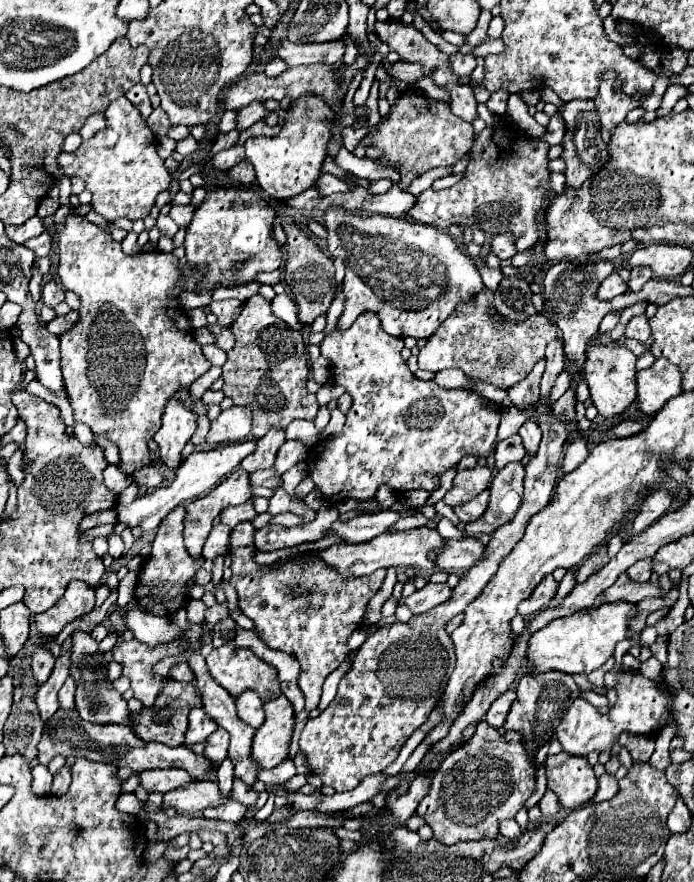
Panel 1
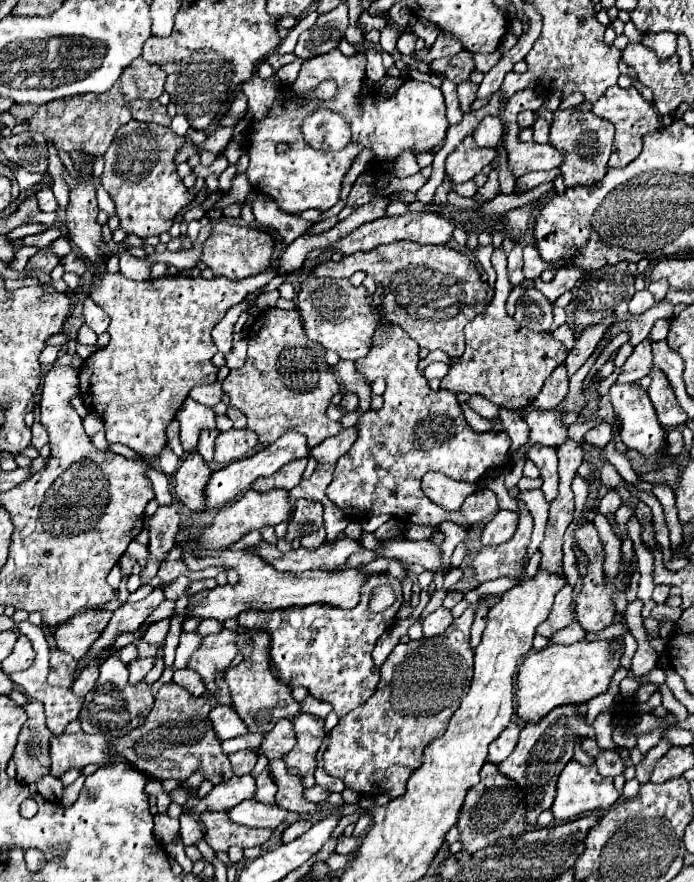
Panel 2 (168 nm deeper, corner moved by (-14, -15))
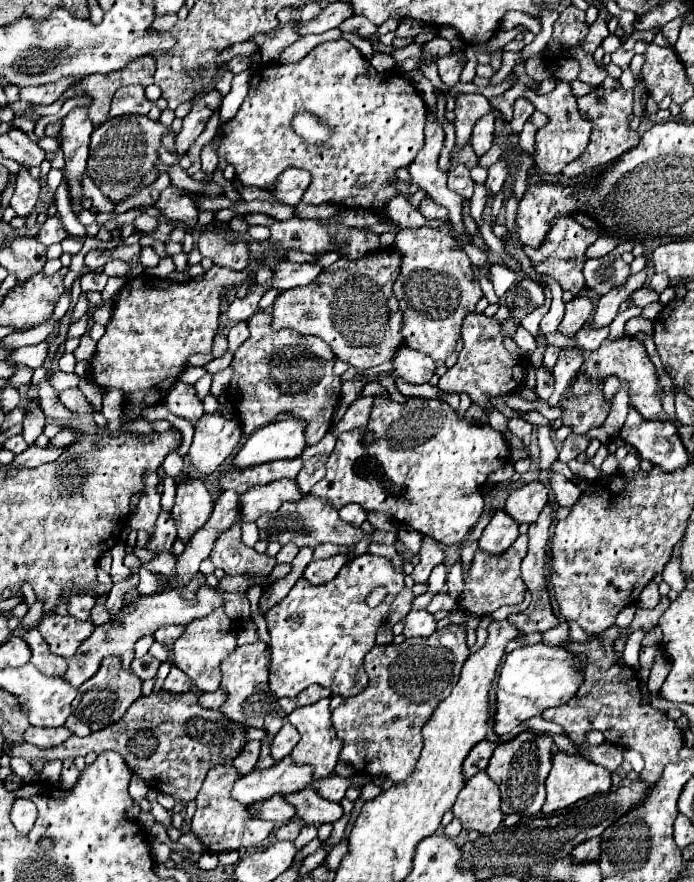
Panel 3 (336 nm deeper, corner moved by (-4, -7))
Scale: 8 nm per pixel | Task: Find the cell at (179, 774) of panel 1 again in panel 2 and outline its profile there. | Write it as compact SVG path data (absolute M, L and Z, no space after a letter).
M233 776L231 780L213 786L213 790L199 798L195 792L187 794L185 806L193 814L203 814L205 810L227 810L243 800L253 798L255 794L255 780L251 776Z

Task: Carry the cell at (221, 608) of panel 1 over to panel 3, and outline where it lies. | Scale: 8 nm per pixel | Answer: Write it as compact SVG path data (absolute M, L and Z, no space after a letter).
M167 626L167 628L161 628L155 632L155 640L159 644L163 644L165 648L173 648L175 640L183 634L183 626Z

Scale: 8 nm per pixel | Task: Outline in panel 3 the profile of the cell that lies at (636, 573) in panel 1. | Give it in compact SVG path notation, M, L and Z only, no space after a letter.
M649 582L649 586L643 588L639 600L637 600L637 606L639 608L655 608L659 604L661 596L659 596L659 588L655 582Z

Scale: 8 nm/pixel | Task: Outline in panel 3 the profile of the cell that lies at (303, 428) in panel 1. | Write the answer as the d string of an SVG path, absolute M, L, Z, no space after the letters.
M287 418L259 428L233 458L235 468L249 468L279 458L299 458L305 450L305 420Z

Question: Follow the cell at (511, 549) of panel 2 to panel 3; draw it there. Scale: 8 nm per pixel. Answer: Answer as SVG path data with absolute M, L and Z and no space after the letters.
M521 534L513 542L509 552L503 552L499 556L491 556L487 552L477 550L473 560L471 560L471 568L463 574L465 586L463 586L461 596L457 598L459 610L463 610L471 616L483 618L483 616L491 614L493 610L497 610L499 606L505 606L505 604L519 606L523 602L523 596L525 596L525 584L523 584L521 572L519 572L525 554L527 554L527 536L525 534Z

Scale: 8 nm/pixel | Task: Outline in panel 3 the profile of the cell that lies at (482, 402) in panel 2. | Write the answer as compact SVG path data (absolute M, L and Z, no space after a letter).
M491 410L491 414L489 414L489 424L491 424L493 428L497 428L499 432L507 432L507 430L509 430L509 426L507 426L507 416L503 416L499 410Z

